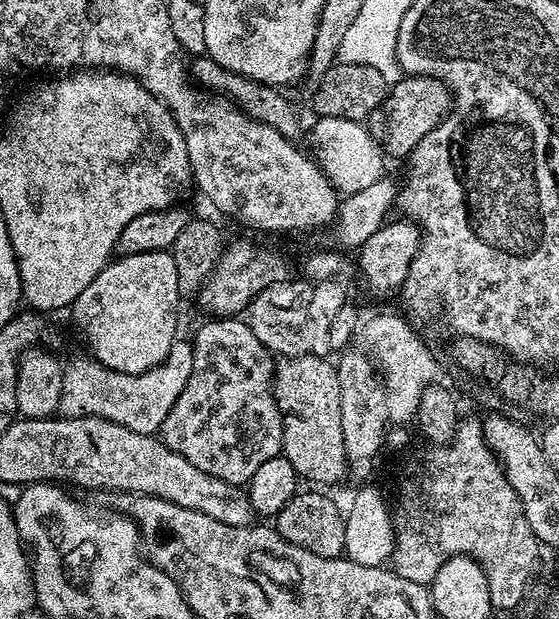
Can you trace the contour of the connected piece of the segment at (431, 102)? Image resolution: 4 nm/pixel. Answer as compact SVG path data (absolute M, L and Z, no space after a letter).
M406 75L403 76L402 80L395 81L389 86L387 95L382 100L382 105L376 107L376 111L372 111L372 115L368 119L370 133L378 141L383 154L387 158L409 158L411 151L420 143L420 139L424 139L424 135L428 135L428 131L435 129L449 115L452 93L448 85L448 90L446 90L446 85L447 82L440 77L412 77Z

